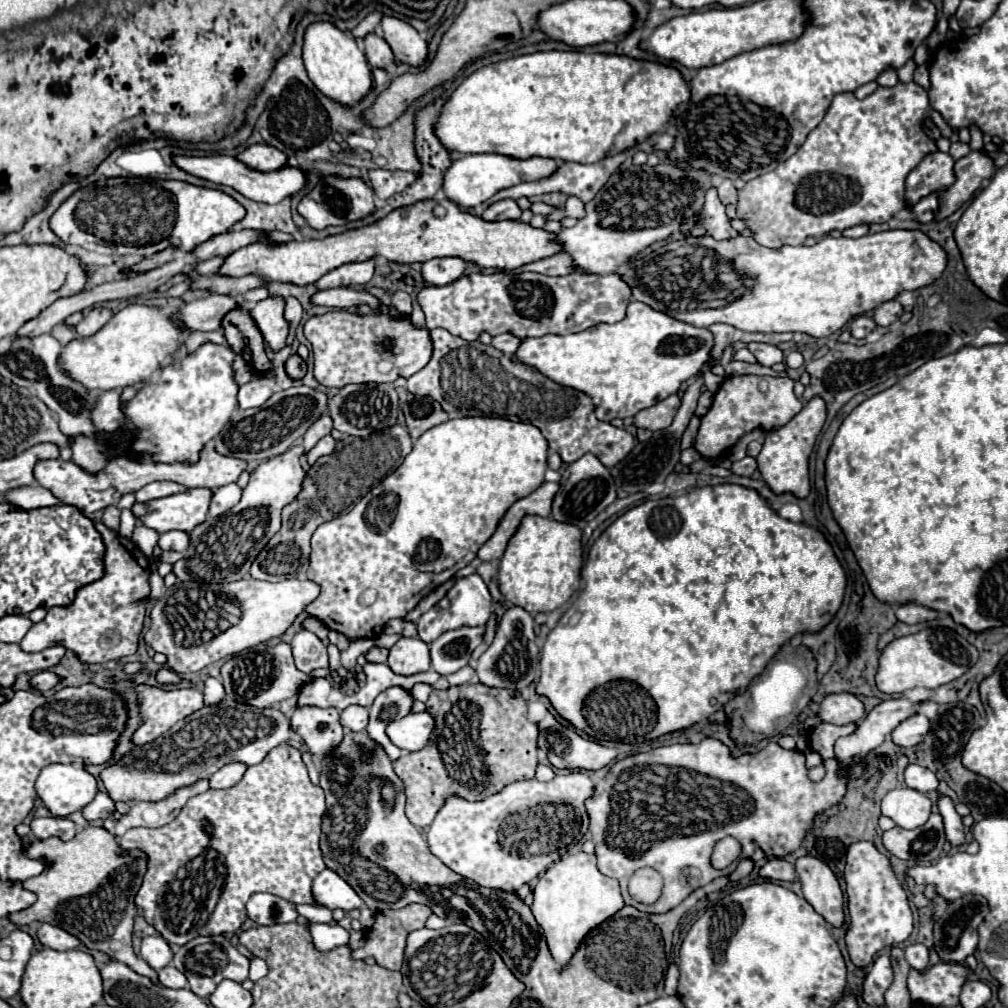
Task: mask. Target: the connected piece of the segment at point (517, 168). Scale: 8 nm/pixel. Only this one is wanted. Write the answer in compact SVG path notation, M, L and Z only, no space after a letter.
M463 154L463 156L457 156L453 166L445 172L443 192L449 196L449 200L459 204L461 208L473 208L489 200L493 194L497 194L503 188L511 188L521 182L537 182L537 180L549 178L551 174L557 172L557 168L559 168L557 160L541 158L541 156L519 160L503 154Z

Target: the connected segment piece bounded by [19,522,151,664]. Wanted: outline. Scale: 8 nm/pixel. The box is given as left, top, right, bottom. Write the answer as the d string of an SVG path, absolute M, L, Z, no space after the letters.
M95 522L95 528L105 540L105 576L91 586L79 590L75 602L67 608L53 606L47 610L47 616L29 628L21 640L23 652L41 652L53 644L65 646L71 650L83 664L99 664L109 660L119 660L131 656L139 648L139 634L145 622L145 608L149 604L149 558L129 540Z

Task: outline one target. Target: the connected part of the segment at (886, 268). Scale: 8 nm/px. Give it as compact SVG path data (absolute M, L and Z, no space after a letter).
M887 230L887 232L879 232L879 234L865 234L861 238L845 238L845 236L831 238L831 236L827 236L821 242L817 242L815 246L781 246L777 250L765 248L765 246L757 244L753 238L745 238L745 236L737 236L737 238L729 238L729 240L715 240L711 236L705 236L705 238L693 240L693 246L683 242L683 240L675 240L675 242L663 244L661 248L657 248L655 252L651 252L647 256L633 258L631 262L627 262L627 266L621 266L619 274L633 288L633 298L635 300L645 302L647 306L651 306L659 312L665 312L665 314L681 320L681 322L693 324L693 326L707 328L709 324L723 322L723 324L731 324L731 326L735 326L739 330L745 330L745 332L803 332L803 334L809 334L813 338L827 338L833 332L841 330L851 318L875 310L877 306L881 306L887 300L895 300L901 292L919 290L923 286L933 284L937 278L941 278L945 268L947 268L947 252L935 240L931 240L925 232L921 232L921 230Z

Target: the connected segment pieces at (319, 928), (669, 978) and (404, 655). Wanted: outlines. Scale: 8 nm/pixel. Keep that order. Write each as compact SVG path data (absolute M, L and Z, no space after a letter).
M309 922L309 932L313 936L313 944L319 952L329 952L333 948L345 946L349 942L349 932L339 924L321 924Z
M671 964L667 970L667 976L665 976L665 994L669 994L669 996L677 994L677 978L679 978L679 968L675 964Z
M401 638L389 650L387 666L403 676L425 672L429 670L429 646L419 638Z

